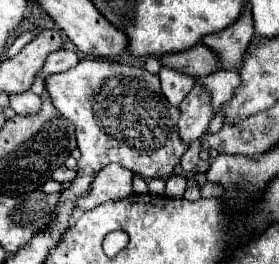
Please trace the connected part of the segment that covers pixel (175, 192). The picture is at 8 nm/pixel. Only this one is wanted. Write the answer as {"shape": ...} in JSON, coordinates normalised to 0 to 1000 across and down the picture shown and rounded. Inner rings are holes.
{"shape":[[[627,655],[627,663],[613,663],[613,670],[591,686],[584,746],[656,746],[663,708],[670,708],[670,678],[663,678],[656,663]]]}

